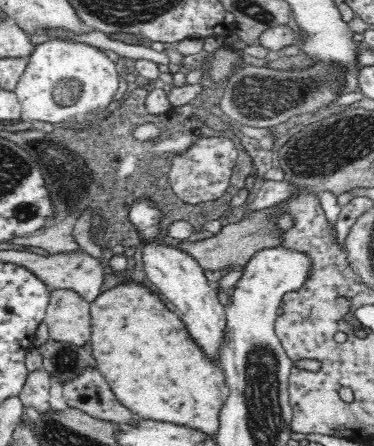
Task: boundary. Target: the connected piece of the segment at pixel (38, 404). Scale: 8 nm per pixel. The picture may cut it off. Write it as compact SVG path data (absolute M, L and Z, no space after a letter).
M36 370L29 372L24 387L20 392L19 398L22 401L23 407L31 407L38 414L46 415L53 408L49 403L50 395L50 374L46 370Z

